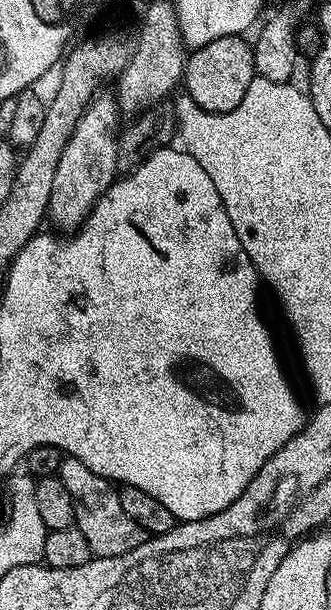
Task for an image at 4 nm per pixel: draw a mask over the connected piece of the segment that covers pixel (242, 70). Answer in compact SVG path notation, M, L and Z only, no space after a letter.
M243 35L217 38L201 48L187 53L182 73L182 88L186 95L207 112L229 112L242 102L250 82L255 80L256 67L252 44Z

